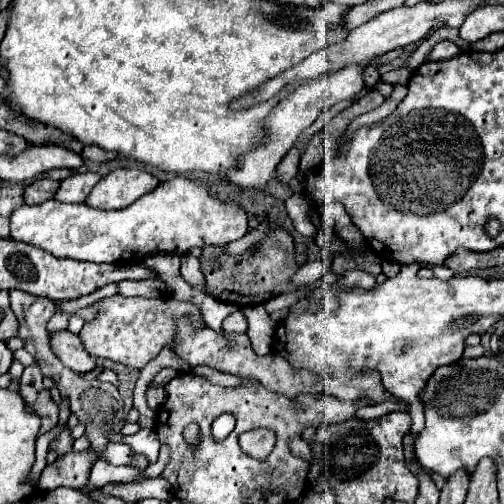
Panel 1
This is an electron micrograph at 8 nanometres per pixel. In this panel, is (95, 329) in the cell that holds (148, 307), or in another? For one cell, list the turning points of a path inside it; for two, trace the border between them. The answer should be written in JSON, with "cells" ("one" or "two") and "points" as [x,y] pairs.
{"cells":"one","points":[[104,323]]}

